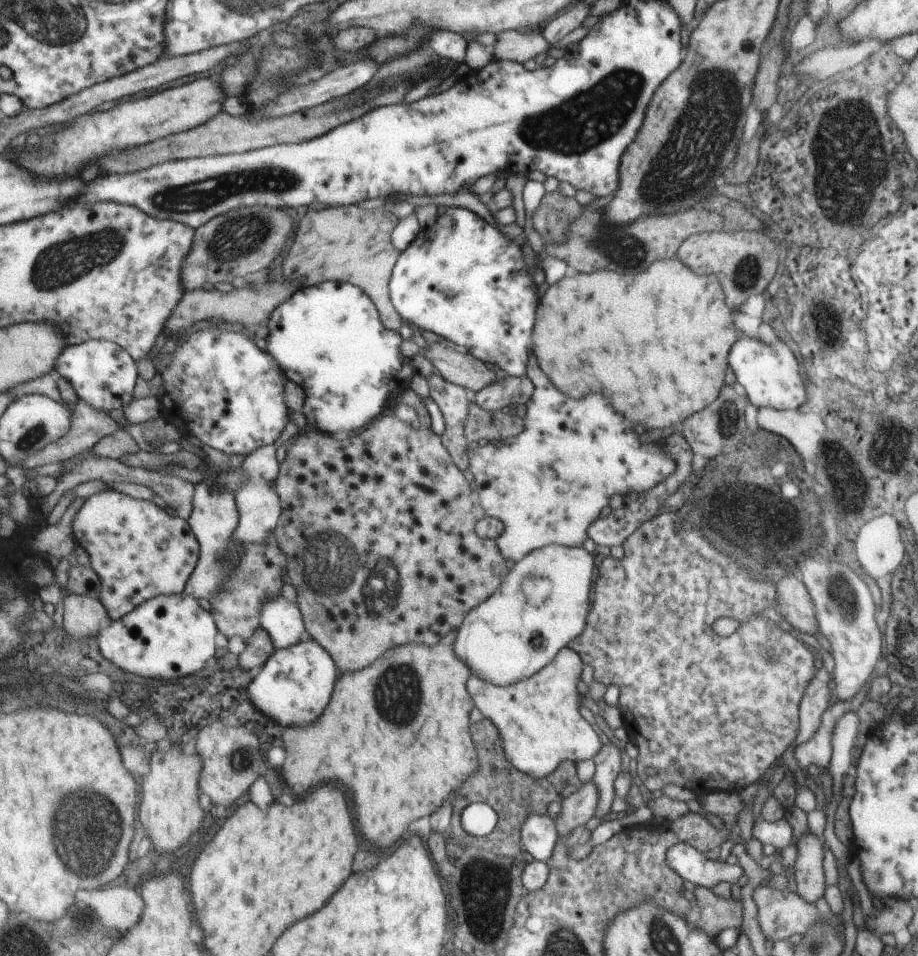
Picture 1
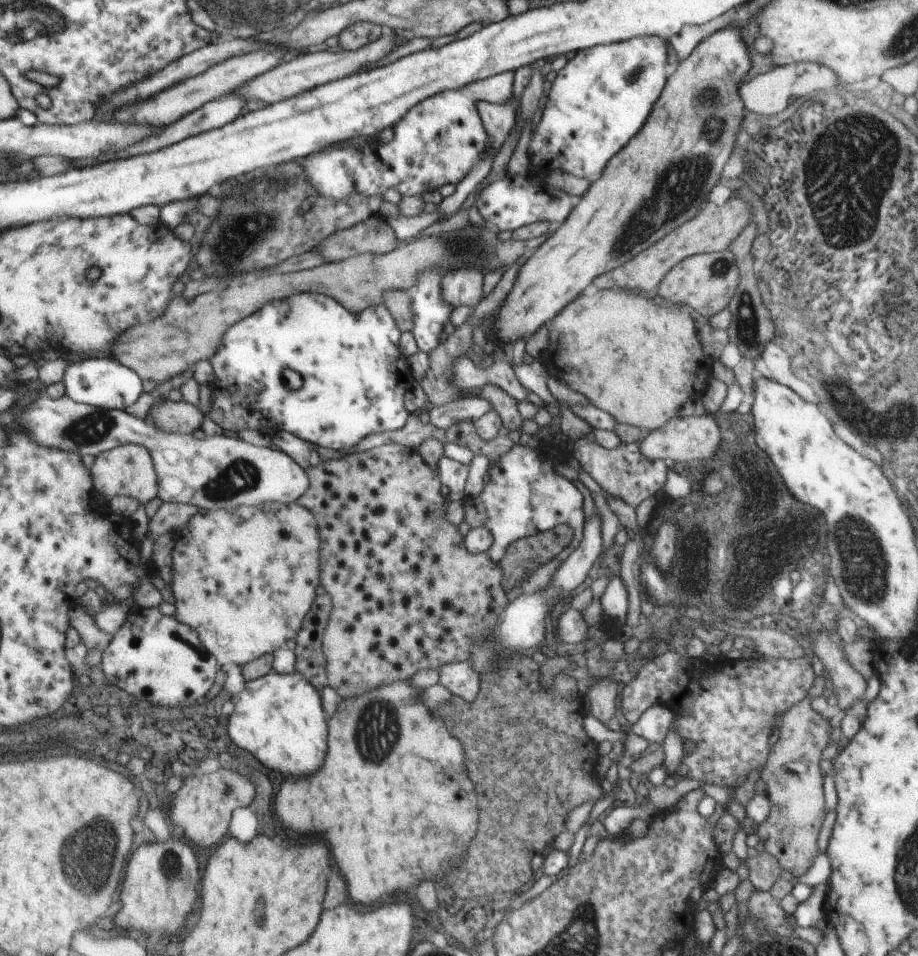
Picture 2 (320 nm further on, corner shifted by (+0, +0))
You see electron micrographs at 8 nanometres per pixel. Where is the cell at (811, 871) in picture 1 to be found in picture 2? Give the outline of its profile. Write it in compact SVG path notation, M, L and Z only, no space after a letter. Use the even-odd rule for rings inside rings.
M807 696L798 702L781 718L781 727L776 738L768 750L765 767L761 778L766 782L766 796L769 798L770 816L759 824L756 834L764 844L765 851L770 852L781 865L782 869L789 871L795 878L804 876L811 868L814 858L818 856L818 836L821 826L827 815L826 803L824 803L823 770L820 768L822 750L829 745L828 740L832 736L834 727L830 725L830 719L816 713L810 703L816 697Z

